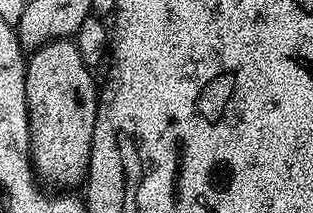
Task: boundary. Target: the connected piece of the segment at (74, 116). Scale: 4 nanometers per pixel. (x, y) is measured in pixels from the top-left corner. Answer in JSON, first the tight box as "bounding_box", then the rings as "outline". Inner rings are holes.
{"bounding_box":[26,38,100,188],"outline":[[[73,38],[54,39],[31,55],[34,56],[26,59],[30,164],[34,166],[35,176],[47,188],[81,188],[90,171],[92,133],[98,112],[100,87],[94,84],[95,72],[80,57],[80,49]]]}

